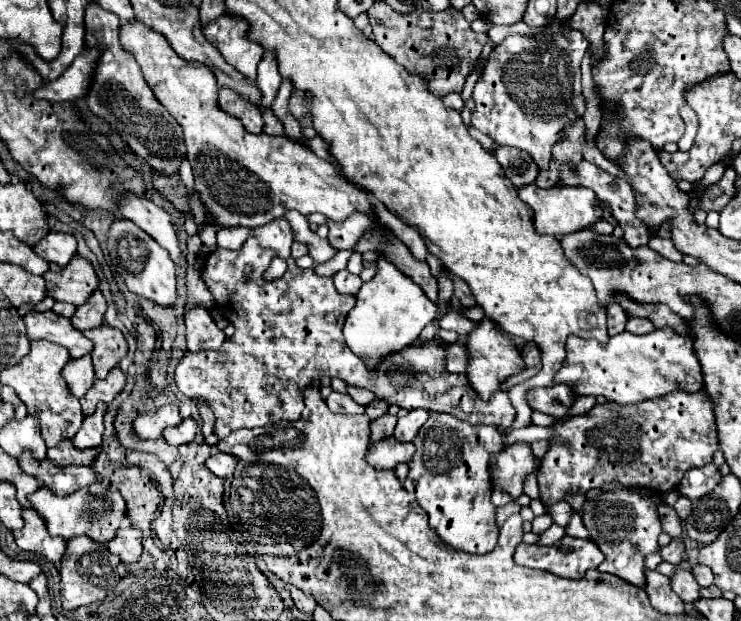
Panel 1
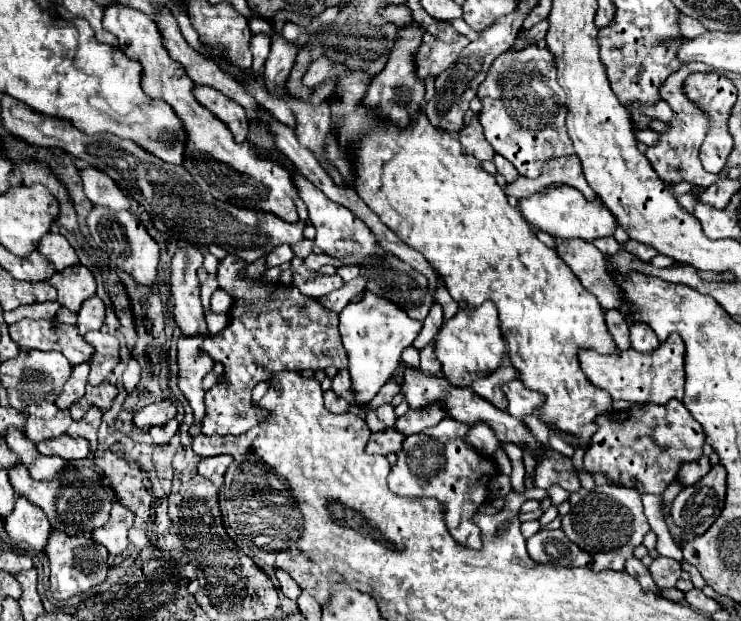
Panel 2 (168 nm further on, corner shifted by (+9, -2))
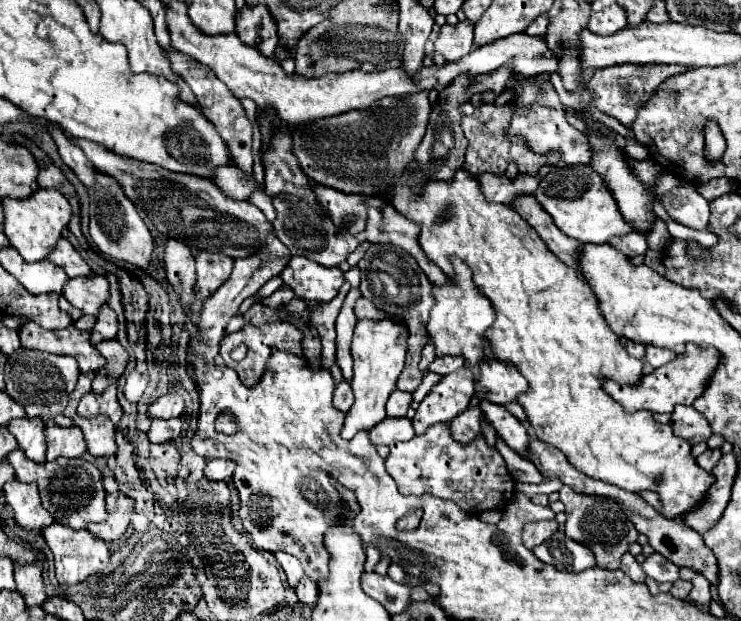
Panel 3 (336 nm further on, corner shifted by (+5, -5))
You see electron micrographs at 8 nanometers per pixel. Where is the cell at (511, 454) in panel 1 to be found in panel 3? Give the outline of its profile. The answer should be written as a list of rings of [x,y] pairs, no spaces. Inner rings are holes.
[[[468,407],[464,413],[460,413],[458,417],[454,417],[454,421],[448,423],[450,427],[450,433],[456,441],[460,443],[468,443],[472,441],[476,435],[480,435],[480,419],[482,419],[482,413],[478,407]]]

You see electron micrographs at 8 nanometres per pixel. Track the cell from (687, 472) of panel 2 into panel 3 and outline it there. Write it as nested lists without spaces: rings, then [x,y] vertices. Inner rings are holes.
[[[708,449],[708,451],[704,451],[696,461],[698,461],[698,465],[700,465],[702,469],[712,471],[720,457],[722,457],[722,451],[720,451],[720,449]]]

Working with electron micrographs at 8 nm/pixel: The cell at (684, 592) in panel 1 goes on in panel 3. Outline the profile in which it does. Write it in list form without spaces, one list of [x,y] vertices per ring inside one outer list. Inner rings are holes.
[[[652,553],[650,557],[646,557],[646,561],[642,563],[642,569],[652,577],[656,579],[658,583],[662,581],[676,581],[678,579],[678,567],[672,565],[666,557],[662,557],[660,553]]]

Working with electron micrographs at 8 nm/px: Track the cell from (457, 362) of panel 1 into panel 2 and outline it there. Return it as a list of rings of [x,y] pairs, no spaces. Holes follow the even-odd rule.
[[[428,344],[428,346],[424,346],[420,350],[420,370],[424,374],[432,374],[432,376],[440,374],[440,362],[438,362],[438,358],[434,354],[434,346],[432,344]]]

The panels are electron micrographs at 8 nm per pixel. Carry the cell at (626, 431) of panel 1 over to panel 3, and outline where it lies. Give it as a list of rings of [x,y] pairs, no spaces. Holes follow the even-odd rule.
[[[676,405],[670,425],[674,435],[686,439],[692,445],[708,441],[708,437],[712,435],[706,417],[698,413],[694,407],[686,407],[686,405]]]

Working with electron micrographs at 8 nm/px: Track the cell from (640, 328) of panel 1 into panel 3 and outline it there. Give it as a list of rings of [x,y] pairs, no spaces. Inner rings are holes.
[[[648,345],[648,347],[646,347],[646,357],[644,357],[644,359],[646,359],[654,369],[656,369],[656,367],[662,367],[662,365],[670,363],[674,357],[676,357],[676,353],[670,351],[670,349]]]

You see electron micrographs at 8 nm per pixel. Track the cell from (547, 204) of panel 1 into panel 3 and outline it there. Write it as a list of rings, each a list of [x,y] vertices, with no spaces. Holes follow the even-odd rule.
[[[558,165],[556,171],[550,171],[546,177],[542,177],[534,197],[552,215],[560,231],[582,243],[600,245],[608,243],[608,239],[614,235],[626,235],[634,231],[634,227],[622,217],[606,181],[594,173],[592,165]]]

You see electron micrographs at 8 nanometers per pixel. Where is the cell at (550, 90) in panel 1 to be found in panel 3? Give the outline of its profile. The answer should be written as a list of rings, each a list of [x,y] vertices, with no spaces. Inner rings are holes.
[[[526,85],[524,89],[516,89],[516,93],[518,93],[518,97],[516,97],[514,105],[512,105],[514,117],[512,117],[508,135],[524,137],[528,147],[538,155],[560,151],[562,163],[566,163],[566,165],[590,163],[590,157],[592,157],[590,139],[584,133],[576,131],[566,121],[564,105],[560,103],[560,99],[558,99],[558,95],[556,95],[556,91],[552,87],[550,89],[538,89],[536,85]]]

